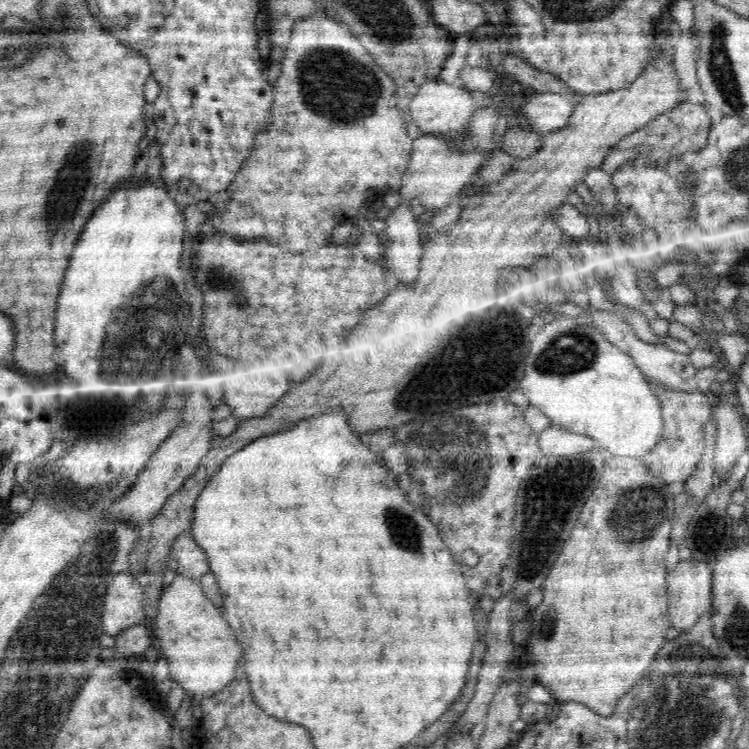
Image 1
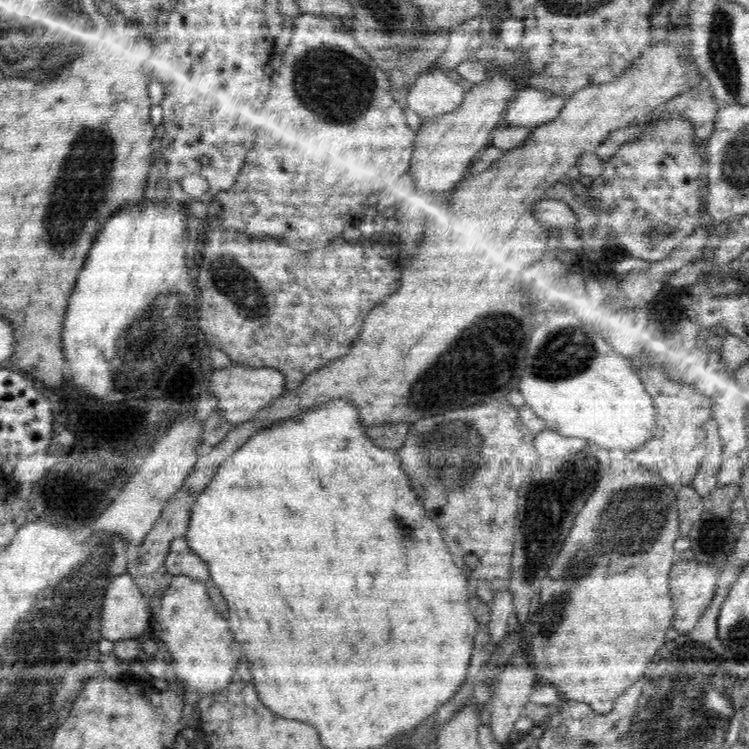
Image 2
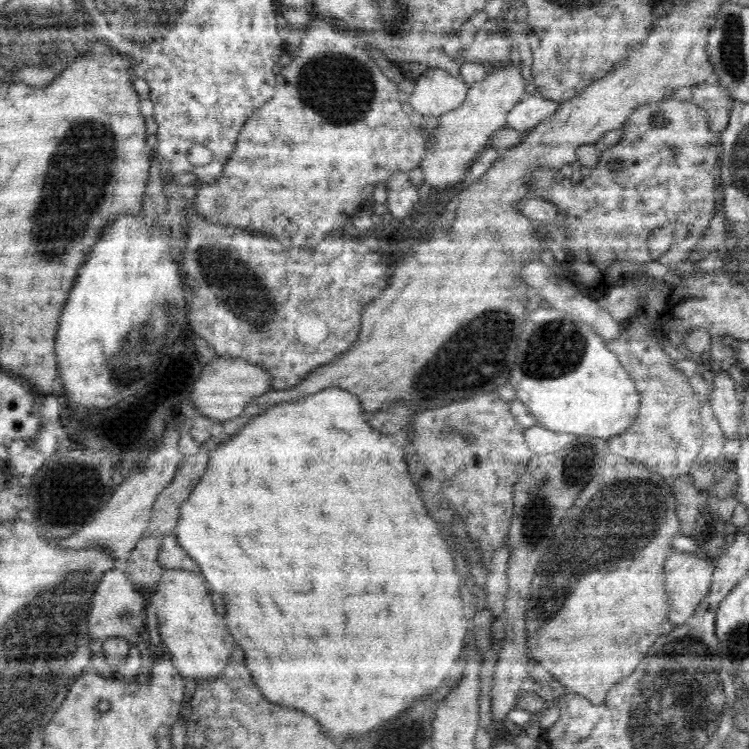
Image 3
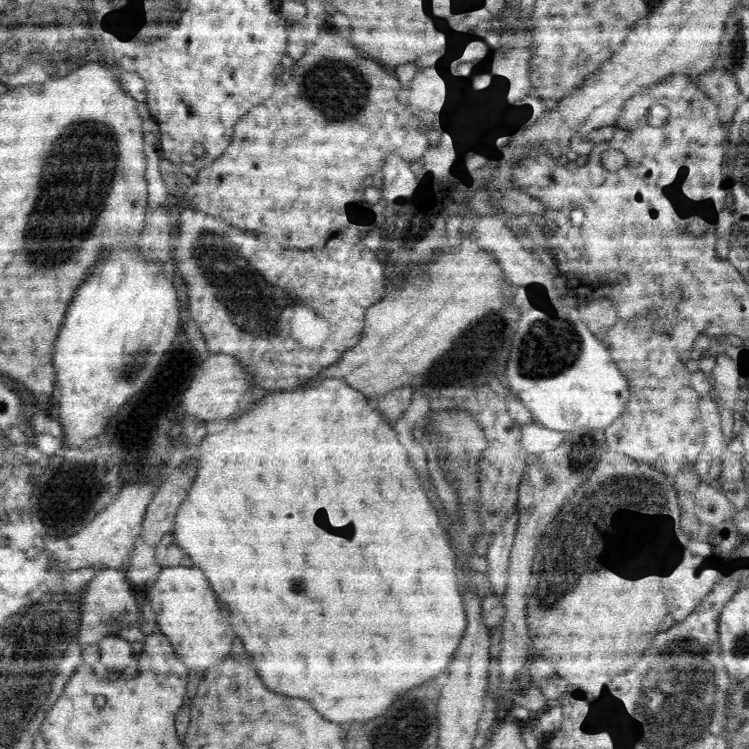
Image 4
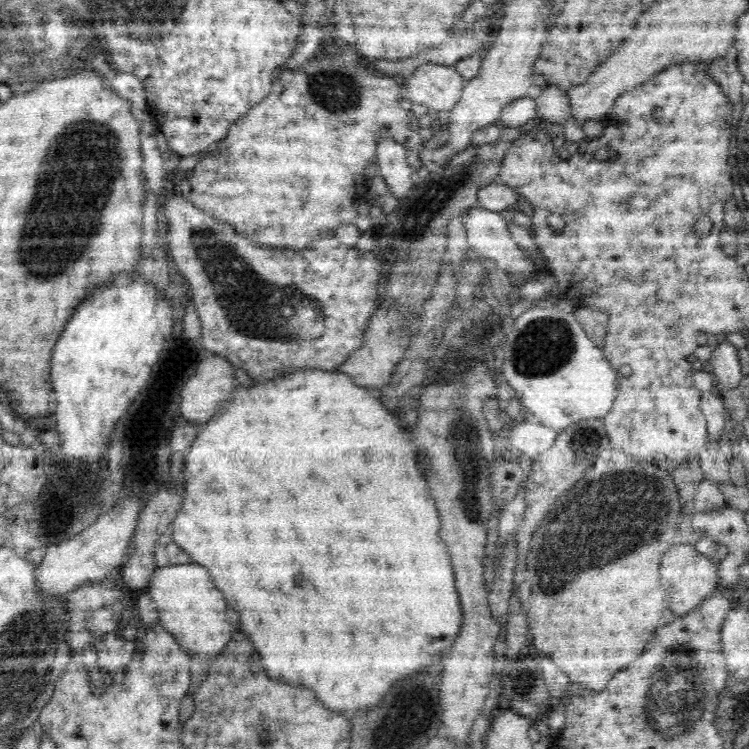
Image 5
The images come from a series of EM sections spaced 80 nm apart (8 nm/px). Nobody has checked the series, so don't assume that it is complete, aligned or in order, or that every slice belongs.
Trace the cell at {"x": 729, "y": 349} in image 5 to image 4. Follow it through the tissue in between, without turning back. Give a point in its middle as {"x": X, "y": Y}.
{"x": 725, "y": 375}

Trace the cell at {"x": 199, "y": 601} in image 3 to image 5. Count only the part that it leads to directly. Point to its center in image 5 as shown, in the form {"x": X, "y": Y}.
{"x": 190, "y": 608}

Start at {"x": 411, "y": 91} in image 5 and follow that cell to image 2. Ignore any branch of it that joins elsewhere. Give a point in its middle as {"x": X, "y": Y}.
{"x": 434, "y": 95}

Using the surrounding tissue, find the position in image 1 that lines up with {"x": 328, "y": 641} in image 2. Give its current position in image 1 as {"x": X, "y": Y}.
{"x": 327, "y": 637}

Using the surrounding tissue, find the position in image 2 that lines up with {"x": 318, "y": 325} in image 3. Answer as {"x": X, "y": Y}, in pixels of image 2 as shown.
{"x": 324, "y": 328}

